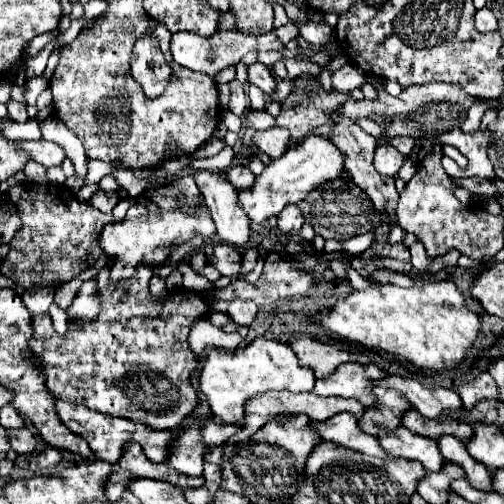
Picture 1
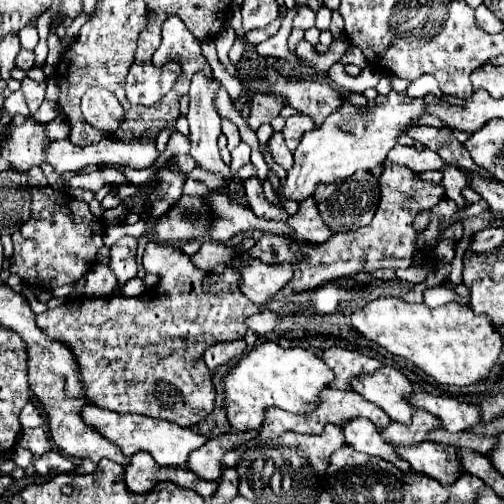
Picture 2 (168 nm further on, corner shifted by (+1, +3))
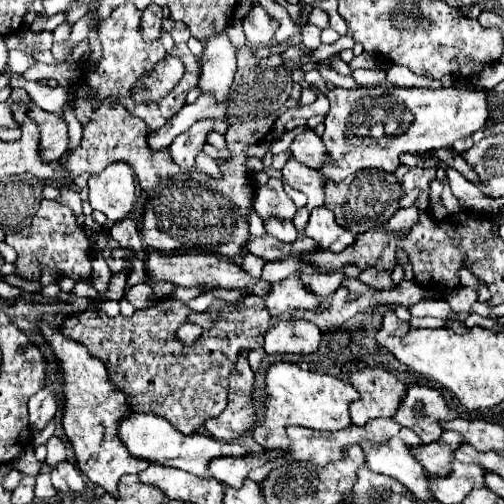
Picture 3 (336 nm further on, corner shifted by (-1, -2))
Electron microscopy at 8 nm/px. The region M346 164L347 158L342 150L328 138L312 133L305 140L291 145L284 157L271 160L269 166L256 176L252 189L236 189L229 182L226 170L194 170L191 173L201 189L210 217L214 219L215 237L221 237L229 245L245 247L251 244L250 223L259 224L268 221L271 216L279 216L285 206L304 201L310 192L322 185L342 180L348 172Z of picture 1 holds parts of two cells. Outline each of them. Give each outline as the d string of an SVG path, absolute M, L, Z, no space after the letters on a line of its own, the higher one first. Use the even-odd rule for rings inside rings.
M309 134L305 140L291 145L284 157L271 160L269 166L256 176L252 189L240 190L239 203L251 223L263 223L271 216L279 216L285 206L304 201L310 192L322 185L342 180L348 172L346 164L344 152L331 140Z
M194 170L191 173L214 219L215 237L237 247L251 244L251 222L239 203L240 192L229 182L226 170Z

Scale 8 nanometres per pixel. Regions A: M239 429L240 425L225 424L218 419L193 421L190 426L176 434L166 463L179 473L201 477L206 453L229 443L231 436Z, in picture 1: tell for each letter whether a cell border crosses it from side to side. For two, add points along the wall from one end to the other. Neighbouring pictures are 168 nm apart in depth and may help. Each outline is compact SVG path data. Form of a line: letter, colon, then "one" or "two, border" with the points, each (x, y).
A: one

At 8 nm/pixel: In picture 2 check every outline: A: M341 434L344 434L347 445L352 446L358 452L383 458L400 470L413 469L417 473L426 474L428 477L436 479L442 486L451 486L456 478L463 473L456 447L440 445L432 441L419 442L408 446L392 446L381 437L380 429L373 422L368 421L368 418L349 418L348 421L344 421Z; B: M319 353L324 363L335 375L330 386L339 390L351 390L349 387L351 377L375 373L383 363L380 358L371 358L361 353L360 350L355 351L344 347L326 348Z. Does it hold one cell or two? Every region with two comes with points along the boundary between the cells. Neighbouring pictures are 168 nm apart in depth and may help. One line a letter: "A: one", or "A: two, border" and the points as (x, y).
A: two, border (395, 446), (393, 448), (395, 453), (411, 468)
B: one

